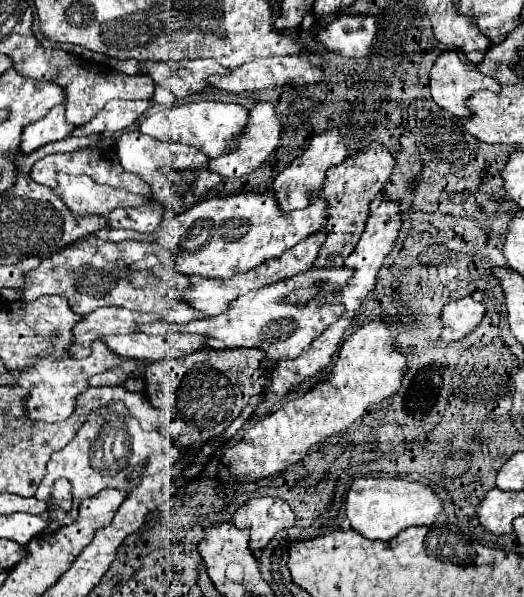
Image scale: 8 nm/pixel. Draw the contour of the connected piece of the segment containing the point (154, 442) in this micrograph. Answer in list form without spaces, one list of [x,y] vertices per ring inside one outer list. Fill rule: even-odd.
[[[112,400],[110,404],[100,406],[88,414],[86,422],[76,432],[76,436],[70,444],[66,444],[62,450],[52,452],[48,466],[46,466],[46,474],[34,496],[40,500],[48,500],[54,480],[68,478],[72,484],[74,508],[72,508],[72,514],[68,514],[68,516],[62,512],[58,512],[58,516],[56,516],[58,522],[62,522],[62,526],[66,526],[66,524],[74,522],[76,512],[78,512],[78,502],[82,498],[90,498],[90,496],[98,494],[102,488],[120,488],[120,490],[130,492],[140,482],[140,478],[128,482],[128,474],[136,464],[140,464],[144,460],[148,460],[148,464],[146,464],[142,476],[154,474],[164,468],[170,468],[178,460],[178,450],[170,442],[170,438],[162,436],[160,432],[144,432],[140,422],[130,414],[130,410],[122,404],[122,400]],[[116,434],[118,434],[118,456],[112,450]]]

